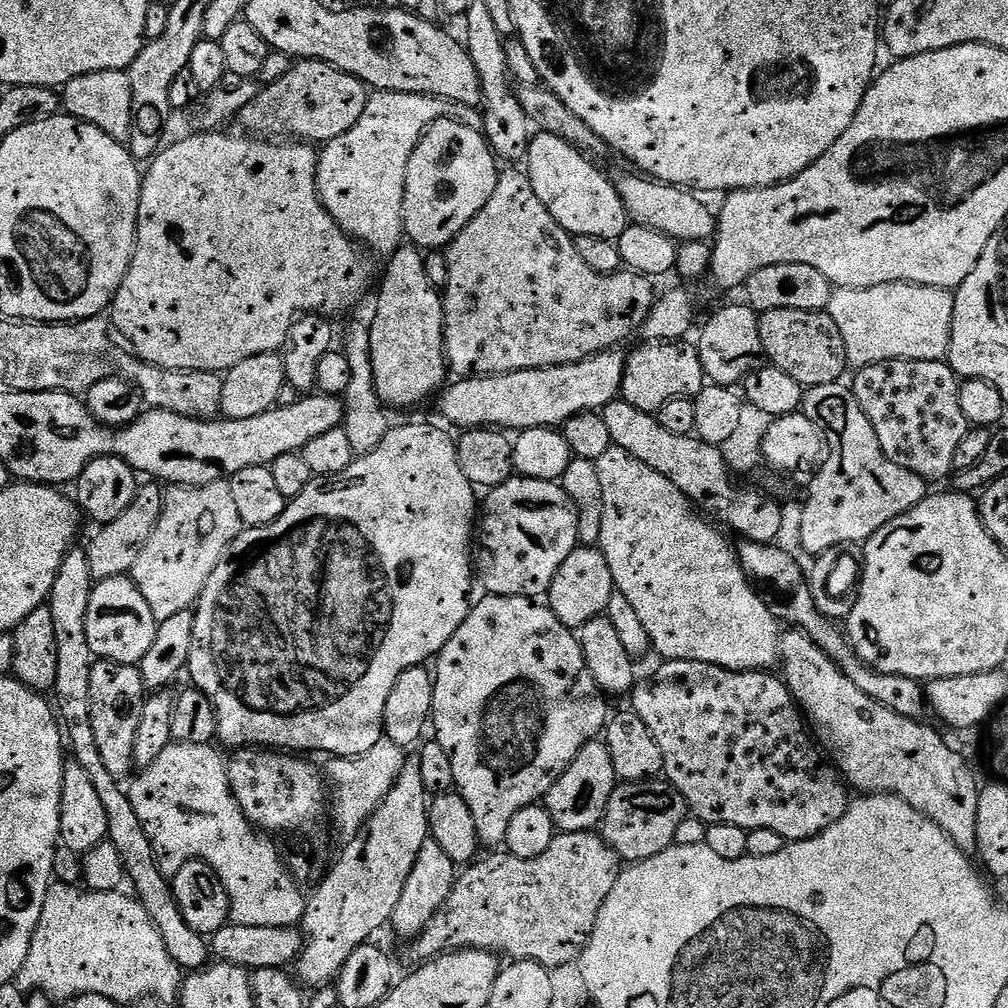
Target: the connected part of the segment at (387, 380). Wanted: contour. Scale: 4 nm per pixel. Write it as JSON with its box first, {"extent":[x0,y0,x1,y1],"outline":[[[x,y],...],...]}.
{"extent":[369,264,450,409],"outline":[[[404,264],[398,272],[383,269],[379,284],[376,313],[369,327],[374,386],[389,409],[412,408],[432,395],[433,399],[450,380],[448,359],[444,357],[442,292],[437,285],[436,288],[432,285],[427,270],[414,264]]]}

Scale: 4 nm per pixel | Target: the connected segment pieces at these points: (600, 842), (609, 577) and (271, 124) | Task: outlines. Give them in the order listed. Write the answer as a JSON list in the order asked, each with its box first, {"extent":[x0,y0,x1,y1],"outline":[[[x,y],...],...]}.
[{"extent":[411,830,618,970],"outline":[[[596,830],[559,833],[550,846],[546,846],[546,850],[542,850],[542,854],[533,860],[518,858],[507,850],[493,851],[485,860],[477,859],[457,875],[450,898],[446,898],[438,914],[430,918],[426,930],[422,930],[422,934],[411,941],[412,956],[416,962],[427,962],[446,952],[477,948],[509,961],[538,962],[549,970],[564,968],[567,964],[575,965],[594,930],[602,902],[606,902],[610,890],[614,890],[618,875],[616,864],[618,857],[615,850]]]},{"extent":[546,546,616,630],"outline":[[[578,546],[558,566],[558,574],[554,574],[554,582],[550,582],[546,593],[546,603],[552,613],[567,628],[579,630],[590,618],[603,616],[608,611],[608,603],[612,593],[616,591],[614,574],[610,574],[610,565],[606,563],[606,554],[602,554],[599,547]]]},{"extent":[238,60,370,146],"outline":[[[296,60],[278,78],[278,82],[266,84],[261,87],[258,98],[246,106],[238,117],[238,124],[241,124],[245,133],[256,138],[287,138],[292,142],[307,142],[313,146],[323,146],[329,140],[338,138],[362,118],[362,110],[366,110],[366,102],[370,95],[369,89],[357,78],[338,70],[333,64],[327,64],[321,60]]]}]

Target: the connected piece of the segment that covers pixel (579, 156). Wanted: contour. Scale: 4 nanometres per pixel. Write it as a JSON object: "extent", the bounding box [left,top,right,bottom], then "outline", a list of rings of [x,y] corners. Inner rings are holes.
{"extent":[526,131,630,241],"outline":[[[537,131],[529,139],[526,171],[534,186],[534,194],[542,198],[542,206],[546,206],[554,222],[573,237],[593,236],[617,241],[630,221],[622,206],[622,198],[618,198],[615,183],[591,163],[595,164],[585,153],[549,132]]]}

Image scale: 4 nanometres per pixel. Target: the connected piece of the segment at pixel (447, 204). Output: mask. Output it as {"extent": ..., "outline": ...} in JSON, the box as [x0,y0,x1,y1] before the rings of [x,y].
{"extent":[404,120,498,249],"outline":[[[439,120],[434,122],[422,134],[418,146],[414,146],[414,154],[410,154],[410,162],[406,170],[406,190],[404,191],[404,234],[420,248],[447,249],[452,239],[461,232],[469,222],[490,202],[490,194],[494,194],[494,186],[498,182],[498,157],[488,144],[488,139],[481,130],[470,130],[470,126],[462,126],[460,120]]]}

